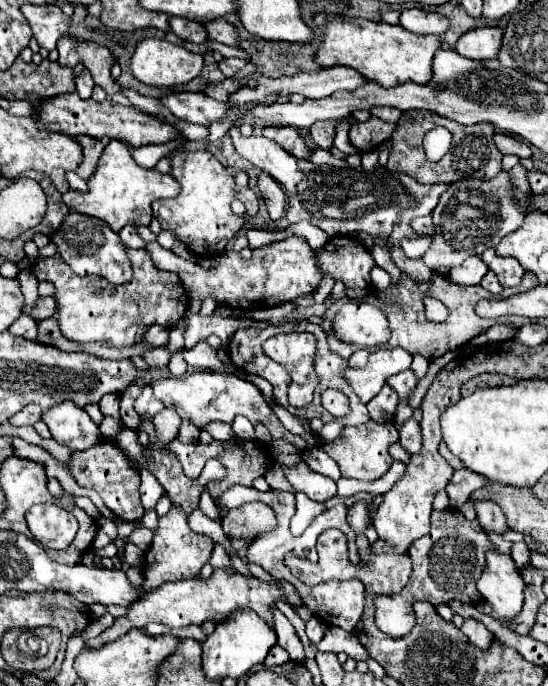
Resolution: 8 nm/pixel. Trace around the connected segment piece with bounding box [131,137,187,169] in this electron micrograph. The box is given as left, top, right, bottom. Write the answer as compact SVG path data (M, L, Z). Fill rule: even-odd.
M181 137L181 141L173 141L173 145L143 145L141 149L133 149L131 155L133 159L137 161L139 167L143 169L153 169L155 163L161 159L161 157L167 157L173 149L181 147L187 139Z

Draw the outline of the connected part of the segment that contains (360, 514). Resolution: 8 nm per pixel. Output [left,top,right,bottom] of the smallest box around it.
[347,503,371,533]

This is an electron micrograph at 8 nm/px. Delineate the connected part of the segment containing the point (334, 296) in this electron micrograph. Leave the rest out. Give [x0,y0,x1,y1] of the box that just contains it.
[325,283,347,309]

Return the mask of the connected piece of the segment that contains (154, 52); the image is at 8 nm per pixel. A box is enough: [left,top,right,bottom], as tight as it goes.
[131,39,203,87]

